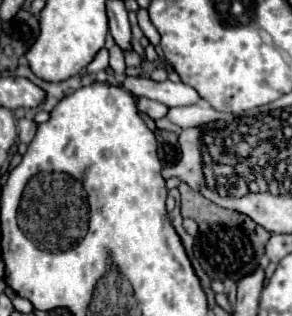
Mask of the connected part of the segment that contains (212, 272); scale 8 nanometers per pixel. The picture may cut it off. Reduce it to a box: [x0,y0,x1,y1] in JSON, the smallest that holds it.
[178,184,270,282]

